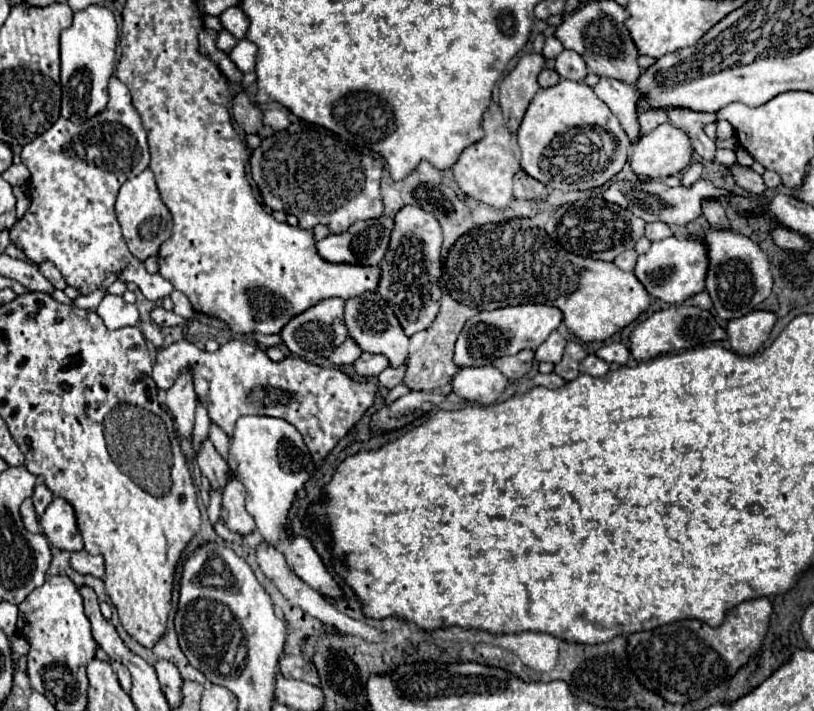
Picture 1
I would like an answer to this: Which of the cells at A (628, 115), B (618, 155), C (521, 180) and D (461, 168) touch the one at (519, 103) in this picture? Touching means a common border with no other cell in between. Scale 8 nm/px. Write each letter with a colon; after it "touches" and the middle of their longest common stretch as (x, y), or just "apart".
A: apart
B: touches (526, 110)
C: apart
D: touches (504, 120)

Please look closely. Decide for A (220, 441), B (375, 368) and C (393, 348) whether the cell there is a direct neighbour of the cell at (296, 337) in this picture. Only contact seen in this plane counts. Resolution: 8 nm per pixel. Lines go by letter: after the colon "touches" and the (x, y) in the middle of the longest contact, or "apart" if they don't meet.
A: apart
B: apart
C: touches (344, 320)

